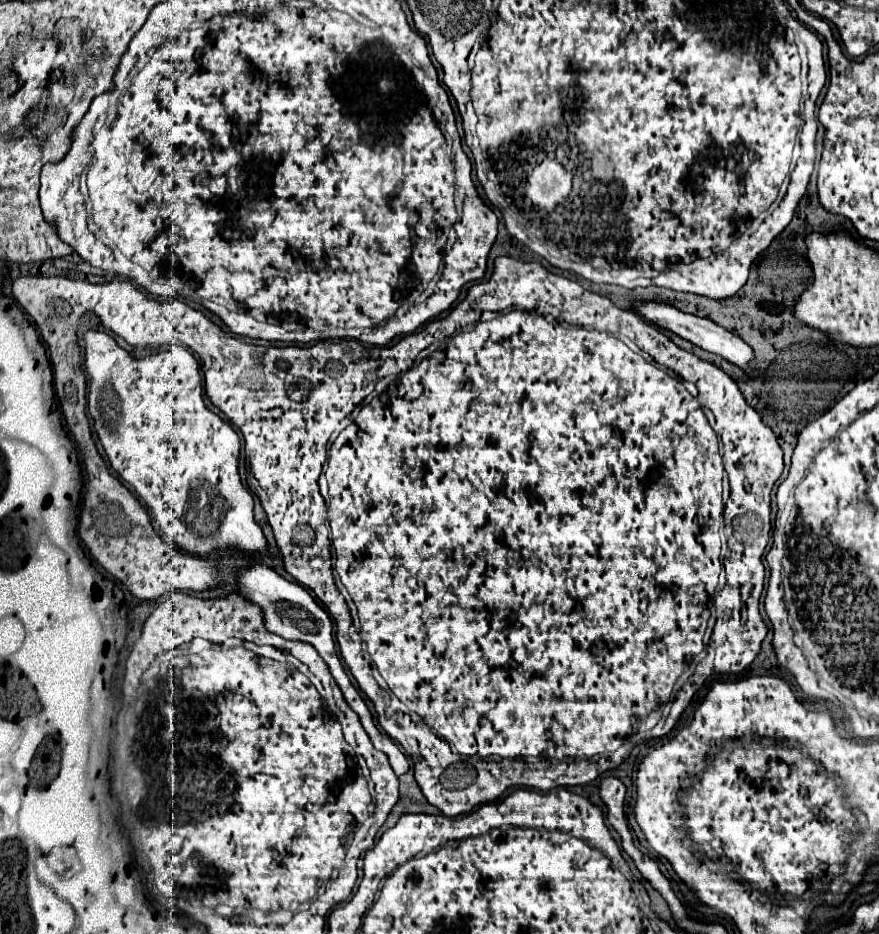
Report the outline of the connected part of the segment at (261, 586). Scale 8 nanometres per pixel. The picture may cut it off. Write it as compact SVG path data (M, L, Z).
M256 563L256 565L252 565L250 569L242 569L240 575L238 575L238 589L240 589L240 593L242 593L248 601L252 601L254 605L258 605L258 607L264 611L264 623L266 623L266 629L268 629L268 631L272 631L272 633L276 633L276 635L280 635L280 637L284 637L284 639L288 639L288 641L310 643L310 645L320 653L320 657L328 663L330 673L332 673L332 677L336 679L336 683L338 683L338 687L340 687L340 691L342 691L346 703L358 713L364 731L366 731L368 737L372 739L372 745L374 745L378 751L382 751L382 753L388 755L390 765L392 765L392 769L394 769L396 775L404 775L404 773L408 771L408 767L410 767L406 755L398 749L398 745L396 745L388 735L382 735L382 733L378 731L378 727L374 725L374 719L372 719L370 709L366 707L366 703L364 703L364 699L360 697L358 689L352 685L350 677L346 675L346 671L344 671L344 667L342 667L342 663L340 663L340 659L338 659L338 655L336 655L336 645L334 645L334 637L332 637L332 619L330 619L330 615L310 597L310 593L308 593L304 587L300 587L298 583L292 583L292 581L284 579L282 575L278 575L274 569L270 569L270 567L264 565L264 563Z

